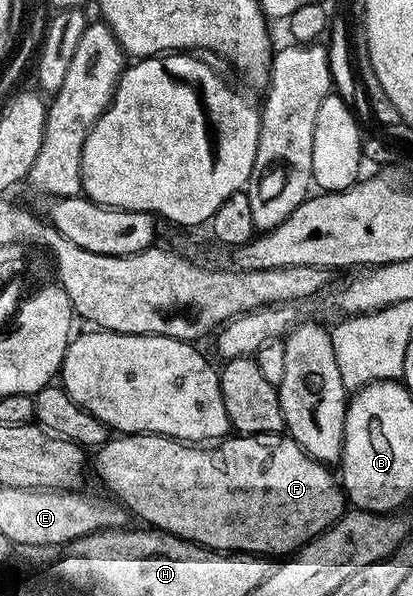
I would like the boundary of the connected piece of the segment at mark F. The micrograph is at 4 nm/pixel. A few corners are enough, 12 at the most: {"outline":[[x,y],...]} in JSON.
{"outline":[[284,432],[95,449],[145,525],[225,554],[307,544],[346,493]]}

